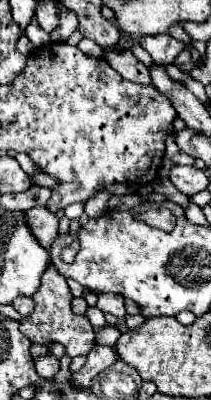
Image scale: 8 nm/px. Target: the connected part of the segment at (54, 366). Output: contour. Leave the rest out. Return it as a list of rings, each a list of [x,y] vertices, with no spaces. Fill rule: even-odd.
[[[46,354],[46,356],[38,356],[34,360],[36,372],[40,376],[56,376],[58,370],[60,370],[60,360],[52,354]]]

